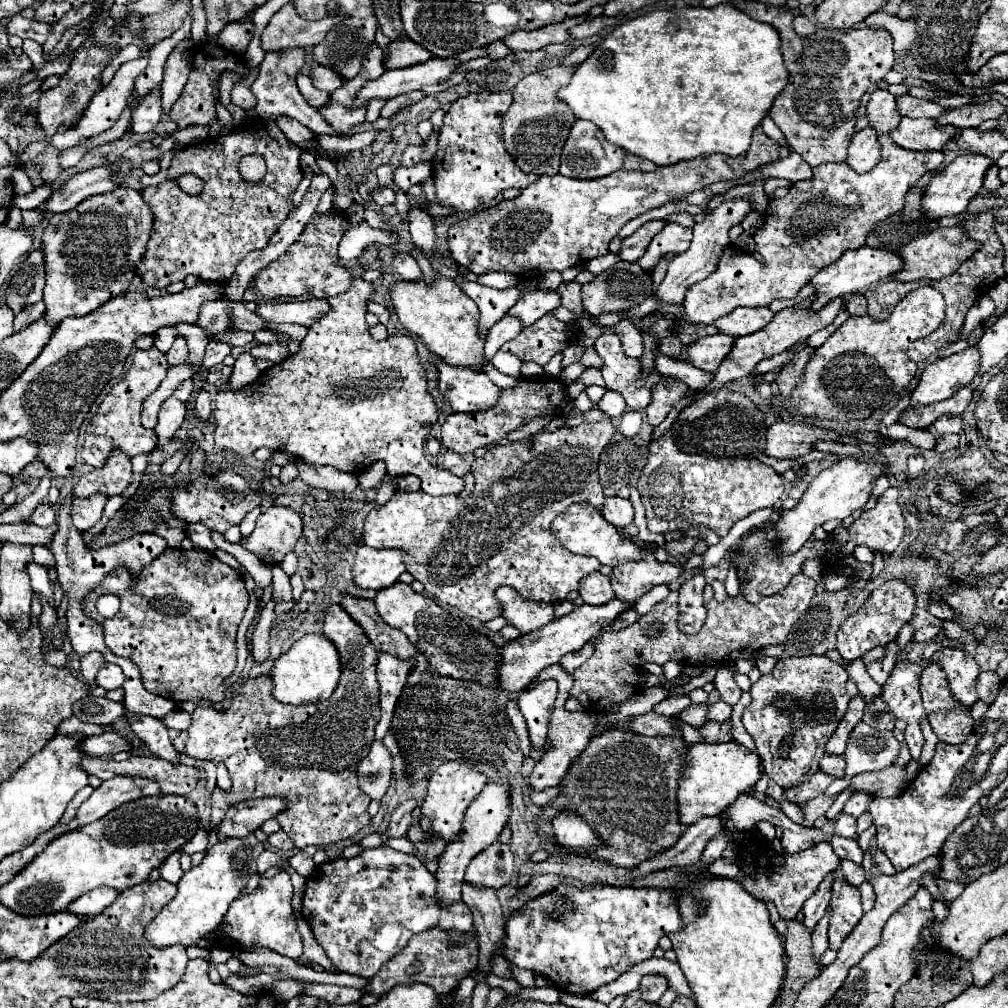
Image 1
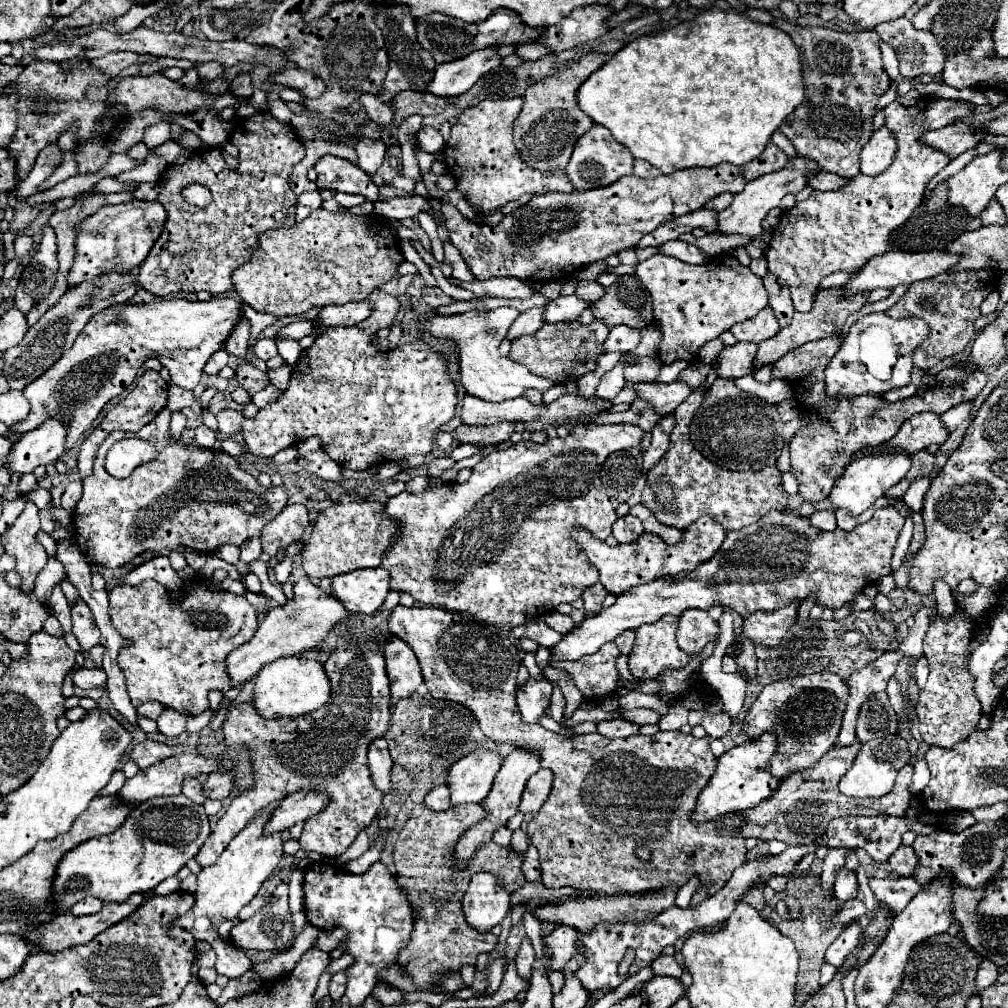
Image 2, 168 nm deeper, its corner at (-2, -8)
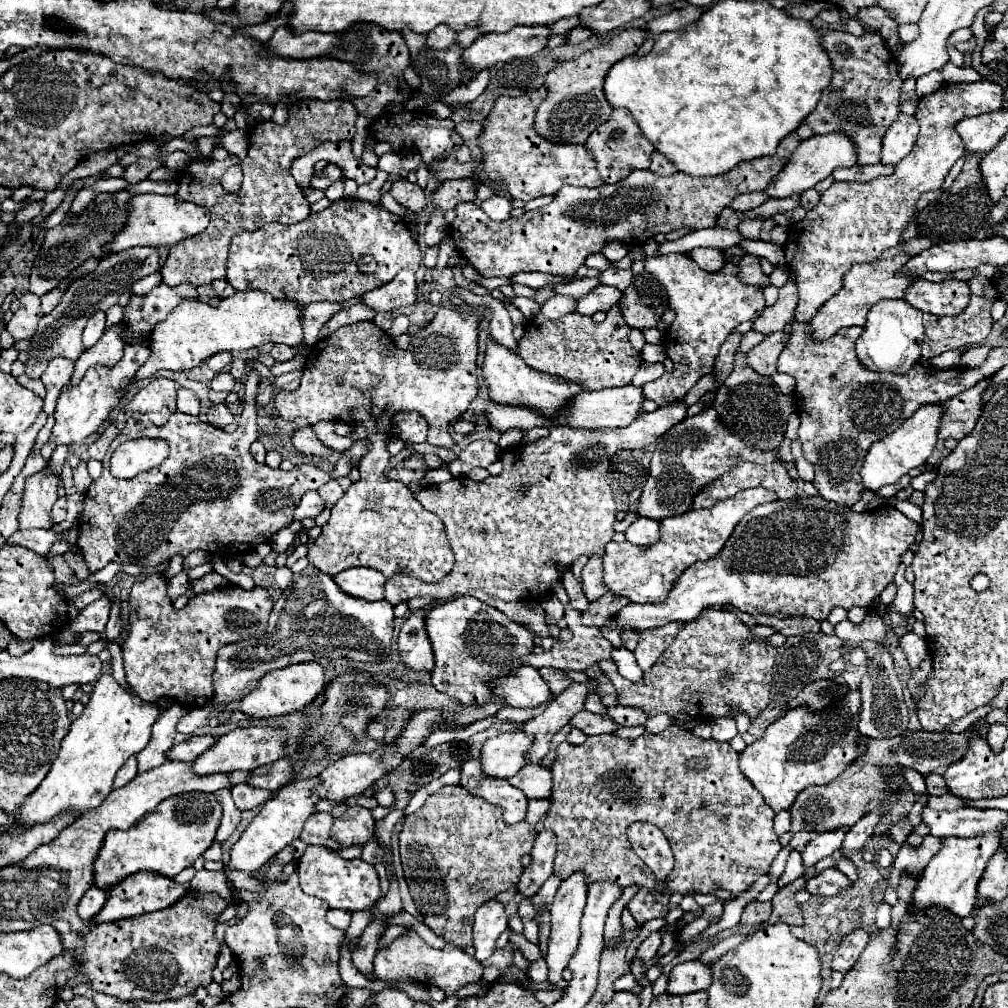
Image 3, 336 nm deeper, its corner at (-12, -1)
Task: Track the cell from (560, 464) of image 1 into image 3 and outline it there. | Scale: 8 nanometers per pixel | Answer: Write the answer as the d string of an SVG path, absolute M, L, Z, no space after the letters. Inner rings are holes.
M684 400L674 402L666 408L658 408L648 414L642 412L638 418L626 428L608 428L608 430L586 430L586 428L550 428L548 438L540 438L538 442L526 444L522 448L508 450L500 456L504 470L500 476L488 476L484 482L472 482L466 476L452 478L446 484L426 486L416 494L416 500L438 518L444 518L448 542L454 550L456 562L452 572L436 584L420 582L418 578L396 574L388 580L384 600L392 606L400 602L408 602L416 596L432 596L432 598L452 598L456 594L466 594L468 590L484 590L488 594L498 596L506 602L518 602L532 596L548 596L554 582L562 578L564 570L572 566L572 562L580 556L602 556L604 546L614 536L616 524L616 500L608 482L610 458L620 450L638 450L654 444L664 432L668 432L674 424L686 418L688 404Z

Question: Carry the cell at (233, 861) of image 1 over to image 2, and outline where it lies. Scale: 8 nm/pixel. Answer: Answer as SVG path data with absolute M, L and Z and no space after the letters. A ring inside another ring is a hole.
M258 815L256 821L246 825L246 829L242 829L242 833L238 833L238 837L230 841L230 845L224 849L214 865L202 867L202 871L198 873L198 889L192 893L192 909L186 915L174 919L172 925L186 929L188 933L192 933L194 939L204 939L212 943L218 937L220 923L226 919L234 919L238 911L252 901L264 879L276 871L280 857L284 855L280 833L268 837L262 835L262 827L266 821L268 815Z

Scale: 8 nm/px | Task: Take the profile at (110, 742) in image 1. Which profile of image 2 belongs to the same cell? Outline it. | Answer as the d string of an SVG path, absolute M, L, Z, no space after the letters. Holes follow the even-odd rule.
M144 739L142 743L136 743L132 753L130 753L130 759L140 767L140 769L146 769L166 757L172 755L172 747L170 745L164 745L164 743L158 743L158 741L150 741L150 739Z

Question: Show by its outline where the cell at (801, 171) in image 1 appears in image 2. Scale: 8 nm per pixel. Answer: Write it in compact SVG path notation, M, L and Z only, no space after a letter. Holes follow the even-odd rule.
M824 171L816 173L816 175L810 177L810 181L808 181L808 185L810 185L812 189L816 189L816 191L836 191L836 189L840 189L844 183L846 183L844 177L838 177L838 175L832 175L832 173L824 173Z

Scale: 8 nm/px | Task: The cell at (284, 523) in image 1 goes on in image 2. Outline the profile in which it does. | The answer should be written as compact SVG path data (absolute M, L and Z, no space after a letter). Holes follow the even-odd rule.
M286 505L282 513L262 529L260 541L262 551L268 553L276 561L286 559L286 551L292 543L296 543L304 529L308 527L308 511L304 505Z

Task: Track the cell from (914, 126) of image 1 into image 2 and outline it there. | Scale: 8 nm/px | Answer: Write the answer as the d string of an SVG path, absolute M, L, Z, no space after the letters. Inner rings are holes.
M954 123L948 127L942 127L938 131L928 131L920 137L922 145L928 145L932 149L938 149L946 153L950 159L958 157L970 147L976 147L986 137L984 131L976 131L972 125Z

